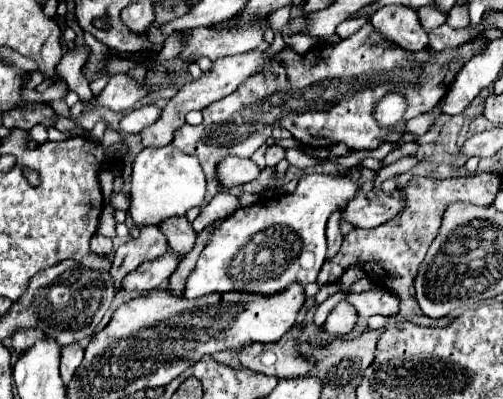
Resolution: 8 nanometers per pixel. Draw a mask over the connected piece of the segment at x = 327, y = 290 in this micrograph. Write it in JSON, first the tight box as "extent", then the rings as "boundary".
{"extent":[315,282,340,305],"boundary":[[[337,282],[323,285],[320,291],[315,296],[316,303],[318,305],[321,304],[330,296],[336,294],[339,291],[339,289],[340,285]]]}

